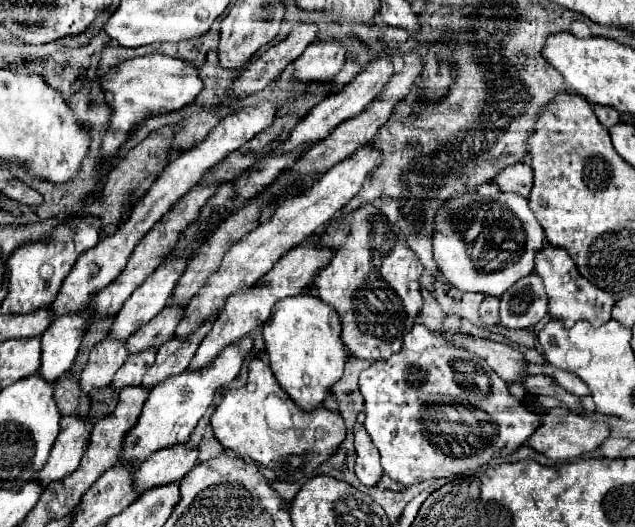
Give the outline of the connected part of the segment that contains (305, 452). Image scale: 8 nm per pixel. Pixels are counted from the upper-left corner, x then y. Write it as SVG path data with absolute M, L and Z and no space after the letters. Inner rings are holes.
M251 358L249 364L257 364L257 374L249 374L249 382L253 382L253 392L249 388L237 388L237 390L227 390L221 394L221 402L217 404L213 416L211 416L211 426L213 434L217 440L227 448L237 452L241 458L251 458L253 462L259 462L259 466L269 468L277 474L277 480L281 482L297 482L301 478L307 478L313 474L313 470L333 454L341 440L345 438L345 424L343 416L339 412L327 410L327 408L317 408L309 412L301 412L297 416L295 426L287 432L273 432L267 422L265 422L265 410L263 410L263 398L269 394L281 394L273 390L273 386L267 386L267 382L259 380L271 380L275 384L271 368L259 360Z

